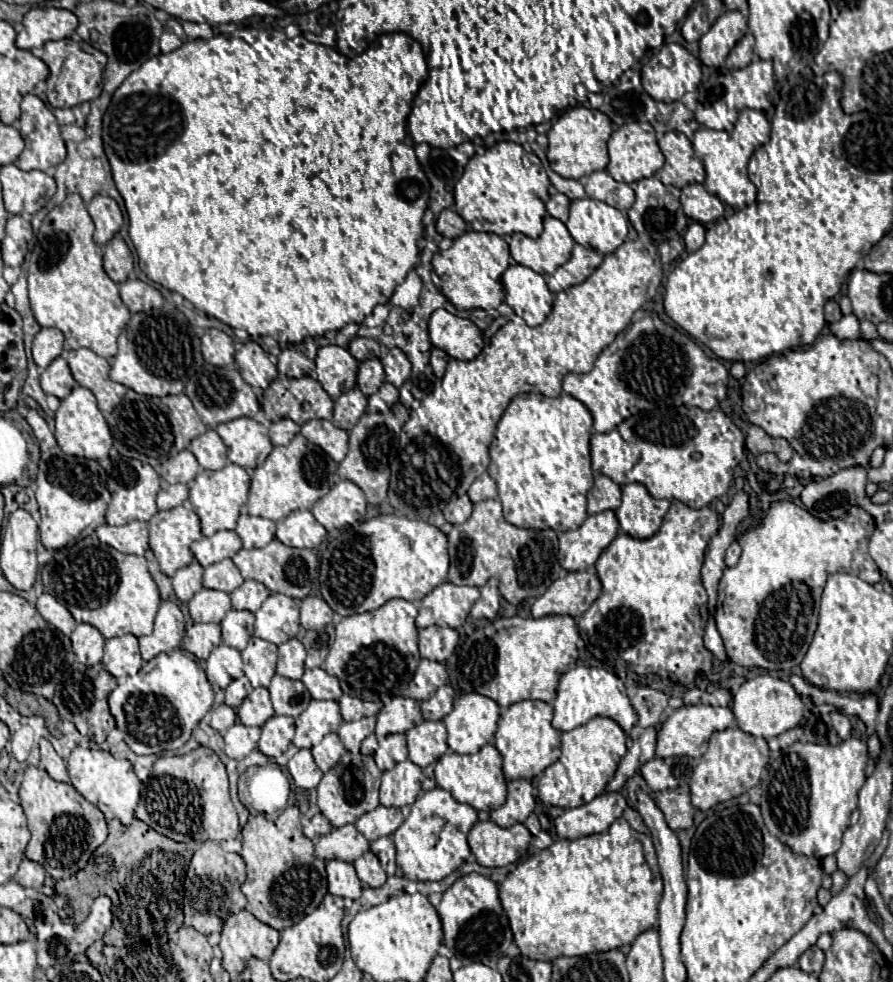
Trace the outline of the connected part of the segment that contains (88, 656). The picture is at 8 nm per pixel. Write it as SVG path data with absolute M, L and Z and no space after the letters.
M79 624L71 634L71 642L73 642L75 656L81 664L93 666L101 662L105 638L97 628L93 628L91 624Z

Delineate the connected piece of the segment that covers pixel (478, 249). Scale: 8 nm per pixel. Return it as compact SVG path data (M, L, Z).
M465 232L453 240L449 250L439 250L433 256L433 270L441 276L441 292L457 310L497 308L505 300L501 276L509 266L509 246L497 234Z

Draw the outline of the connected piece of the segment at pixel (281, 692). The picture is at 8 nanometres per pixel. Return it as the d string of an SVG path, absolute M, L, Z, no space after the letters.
M273 676L269 684L269 694L275 714L293 716L293 718L297 718L311 702L311 694L307 692L301 680L289 680L283 676Z

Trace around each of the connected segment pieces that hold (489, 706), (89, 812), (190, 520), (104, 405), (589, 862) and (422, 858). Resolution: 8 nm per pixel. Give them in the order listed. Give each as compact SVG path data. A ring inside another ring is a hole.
M477 692L463 694L455 700L451 714L443 720L447 726L447 744L457 754L475 754L493 742L499 704Z
M29 766L25 770L19 798L31 830L31 842L25 850L25 856L39 862L45 872L53 876L53 880L69 878L85 868L95 848L107 838L107 822L103 812L87 802L73 784L55 782L43 768Z
M189 504L157 512L149 520L149 546L167 576L193 562L189 546L201 536L199 518Z
M87 348L69 350L67 362L77 384L81 384L83 388L89 388L95 394L99 410L111 412L125 396L127 388L109 378L109 362L97 356L95 352Z
M617 818L603 834L553 842L549 848L517 862L507 880L499 884L499 898L521 954L545 962L559 956L585 956L595 950L607 952L631 944L637 934L653 928L657 922L661 894L663 880L653 842L649 836L635 832L625 818Z
M433 788L423 792L411 806L411 814L393 832L397 848L397 866L409 880L441 880L457 870L471 854L467 834L477 822L477 810L457 802L447 790Z

